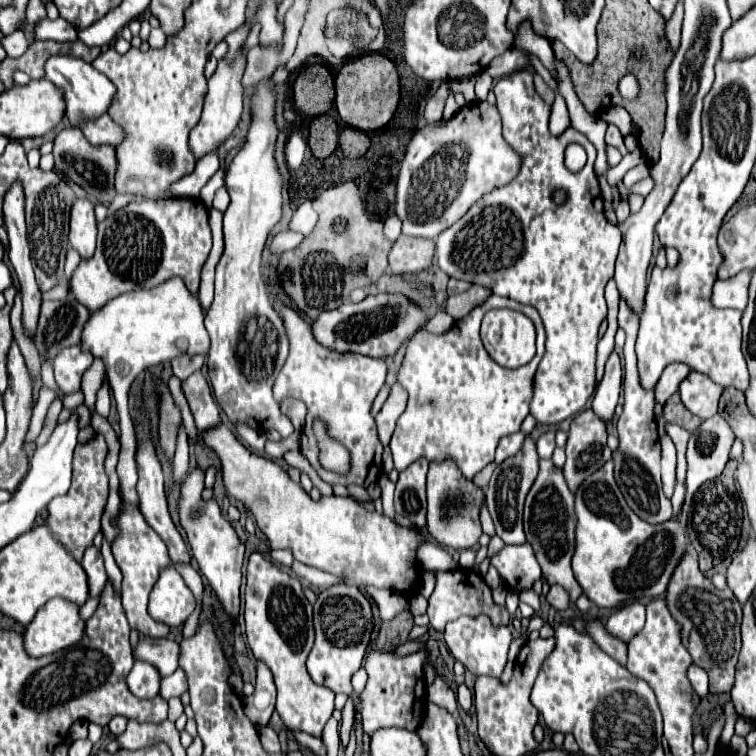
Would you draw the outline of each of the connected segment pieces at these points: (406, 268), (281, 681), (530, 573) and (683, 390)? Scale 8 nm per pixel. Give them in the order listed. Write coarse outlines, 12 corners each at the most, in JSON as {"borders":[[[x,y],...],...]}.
{"borders":[[[399,236],[389,252],[391,274],[431,266],[433,240]],[[259,552],[245,586],[247,644],[277,684],[291,732],[321,738],[335,694],[305,660],[313,608]],[[531,544],[505,546],[491,564],[517,593],[541,578]],[[695,370],[679,386],[685,408],[717,414],[723,388]]]}

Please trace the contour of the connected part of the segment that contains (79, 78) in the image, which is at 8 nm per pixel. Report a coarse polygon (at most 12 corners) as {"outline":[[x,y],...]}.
{"outline":[[49,56],[45,80],[63,90],[73,126],[105,114],[111,80],[75,56]]}

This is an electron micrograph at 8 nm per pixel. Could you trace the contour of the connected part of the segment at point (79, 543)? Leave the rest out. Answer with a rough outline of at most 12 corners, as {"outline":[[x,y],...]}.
{"outline":[[101,434],[77,444],[73,482],[47,526],[79,562],[101,530],[109,478]]}

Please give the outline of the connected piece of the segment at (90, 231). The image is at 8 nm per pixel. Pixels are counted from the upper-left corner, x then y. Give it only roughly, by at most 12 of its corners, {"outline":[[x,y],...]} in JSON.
{"outline":[[75,198],[69,242],[81,258],[95,252],[97,220],[87,198]]}

